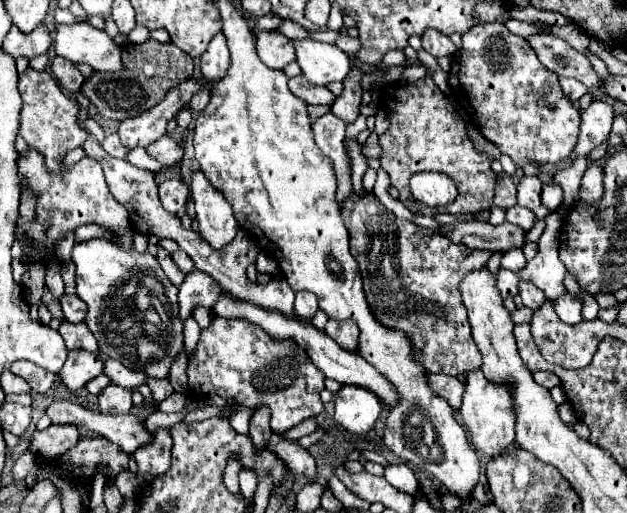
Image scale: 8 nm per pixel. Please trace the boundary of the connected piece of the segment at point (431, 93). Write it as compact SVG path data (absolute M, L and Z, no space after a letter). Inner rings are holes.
M420 78L414 86L408 84L388 84L382 94L388 96L390 108L390 128L378 138L382 146L382 170L390 176L390 184L398 188L400 200L404 204L414 202L416 214L436 216L438 212L448 214L476 214L480 210L490 210L494 204L494 184L496 174L490 170L490 158L478 154L474 144L466 134L466 124L450 104L448 96L434 84L432 78ZM418 170L438 170L448 174L458 188L458 196L452 204L432 208L416 202L408 190L408 178Z

